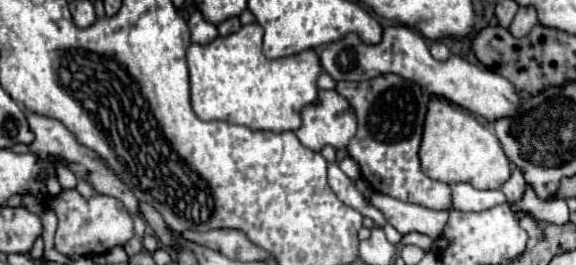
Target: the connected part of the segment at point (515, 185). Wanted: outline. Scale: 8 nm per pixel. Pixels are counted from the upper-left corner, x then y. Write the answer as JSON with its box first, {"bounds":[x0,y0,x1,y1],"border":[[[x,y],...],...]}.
{"bounds":[502,169,526,203],"border":[[[518,169],[512,171],[512,175],[510,175],[510,179],[504,183],[502,191],[504,191],[508,203],[518,203],[518,201],[522,199],[522,195],[526,193],[526,181],[524,181],[524,177],[522,177],[522,173],[520,173]]]}

